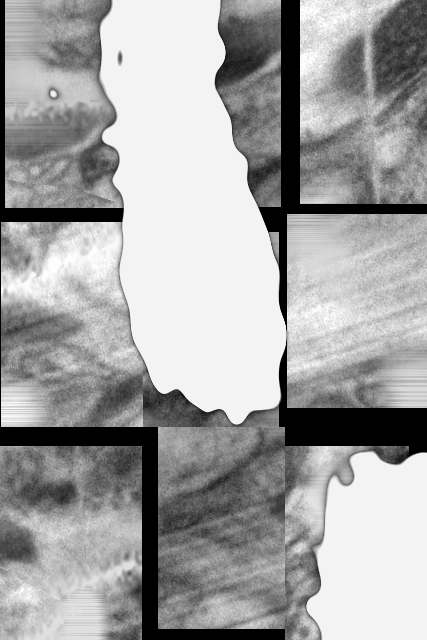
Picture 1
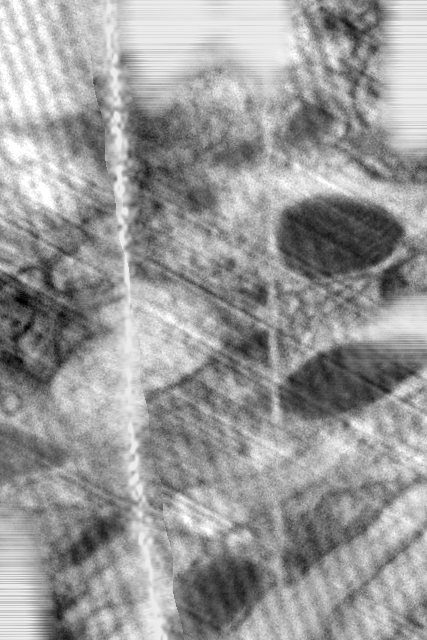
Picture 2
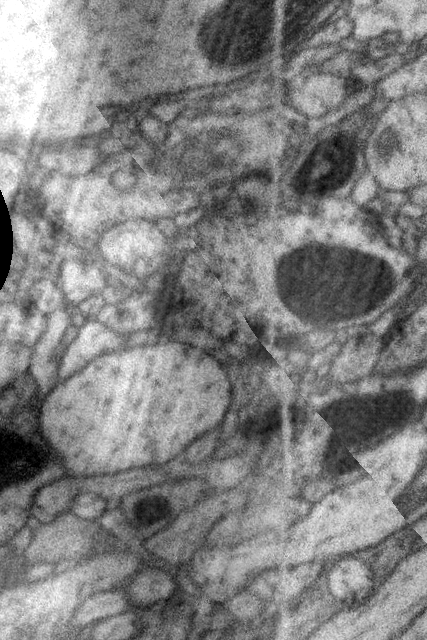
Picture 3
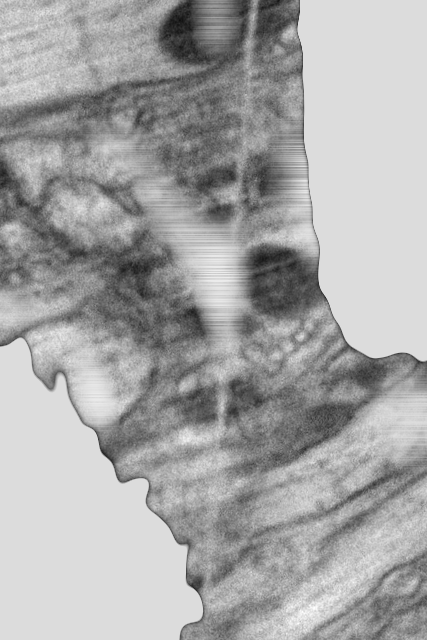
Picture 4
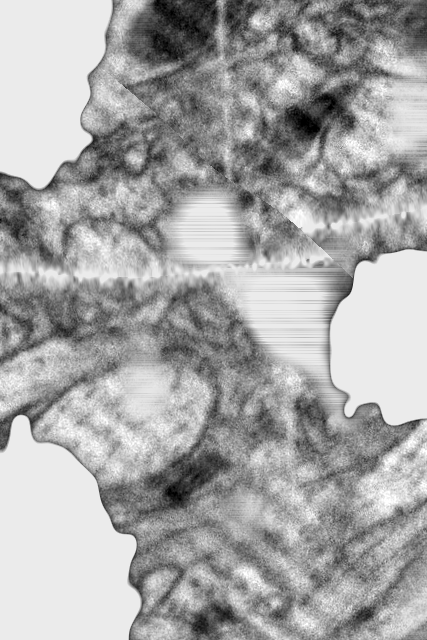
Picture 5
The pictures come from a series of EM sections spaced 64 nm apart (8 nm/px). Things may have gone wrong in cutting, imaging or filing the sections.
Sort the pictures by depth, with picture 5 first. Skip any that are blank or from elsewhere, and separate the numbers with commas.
5, 4, 3, 2, 1

